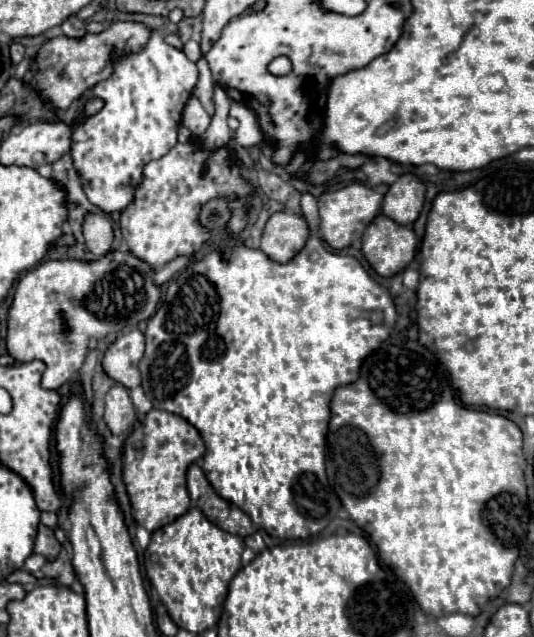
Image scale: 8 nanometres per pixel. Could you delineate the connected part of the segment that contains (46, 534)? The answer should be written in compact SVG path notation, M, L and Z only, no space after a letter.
M46 525L38 527L38 539L34 543L34 553L42 553L48 557L48 561L56 559L56 555L60 553L60 543L54 537L54 531Z

